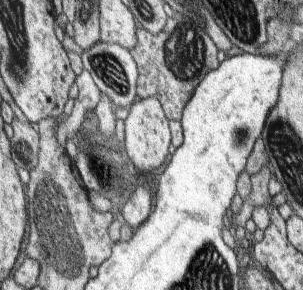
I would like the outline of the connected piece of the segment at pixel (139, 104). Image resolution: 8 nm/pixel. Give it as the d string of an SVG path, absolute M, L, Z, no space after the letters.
M154 97L136 99L128 109L129 114L125 120L125 154L140 172L153 173L164 164L170 152L170 120L165 115L160 101Z

